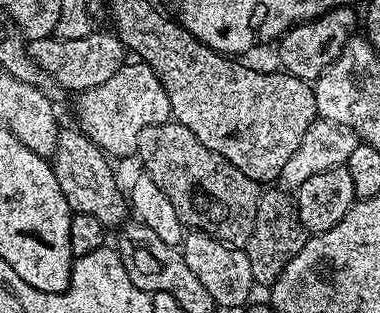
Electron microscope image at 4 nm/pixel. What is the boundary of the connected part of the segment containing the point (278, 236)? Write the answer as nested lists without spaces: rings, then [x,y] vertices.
[[[277,188],[271,189],[270,192],[262,191],[257,203],[253,233],[248,244],[244,245],[251,262],[253,282],[257,286],[273,285],[279,278],[279,274],[283,274],[287,262],[291,262],[291,258],[295,258],[295,254],[303,250],[307,239],[305,227],[299,218],[296,199],[288,191]]]

